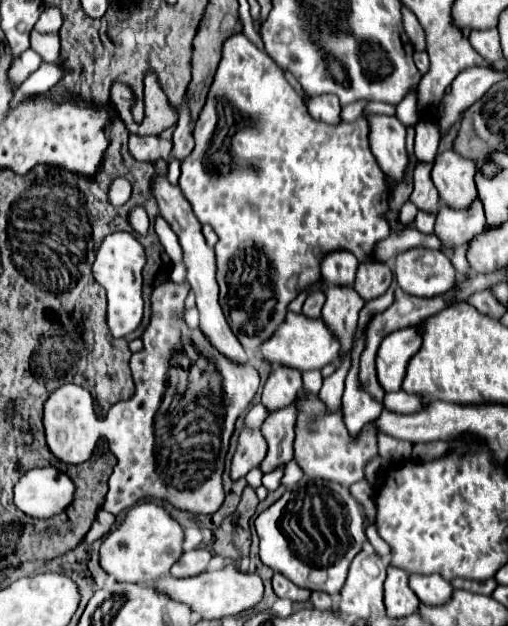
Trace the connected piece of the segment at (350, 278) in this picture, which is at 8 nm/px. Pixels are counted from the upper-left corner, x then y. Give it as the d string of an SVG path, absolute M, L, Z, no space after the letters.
M335 251L329 253L321 263L321 275L327 283L337 287L349 287L355 281L359 261L349 251Z

